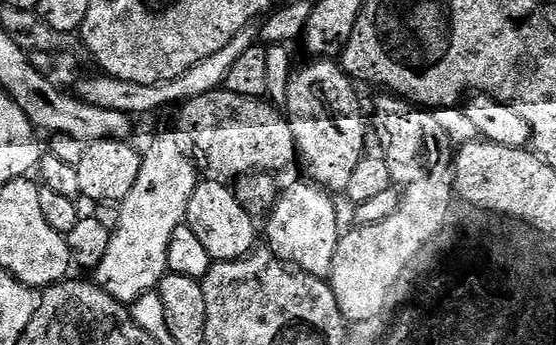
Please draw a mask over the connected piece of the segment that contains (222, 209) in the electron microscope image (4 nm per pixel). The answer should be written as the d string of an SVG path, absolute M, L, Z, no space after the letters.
M203 179L195 186L189 198L189 211L185 224L197 235L199 242L208 251L212 262L236 261L255 252L261 229L255 226L252 210L239 202L236 190L219 179Z

